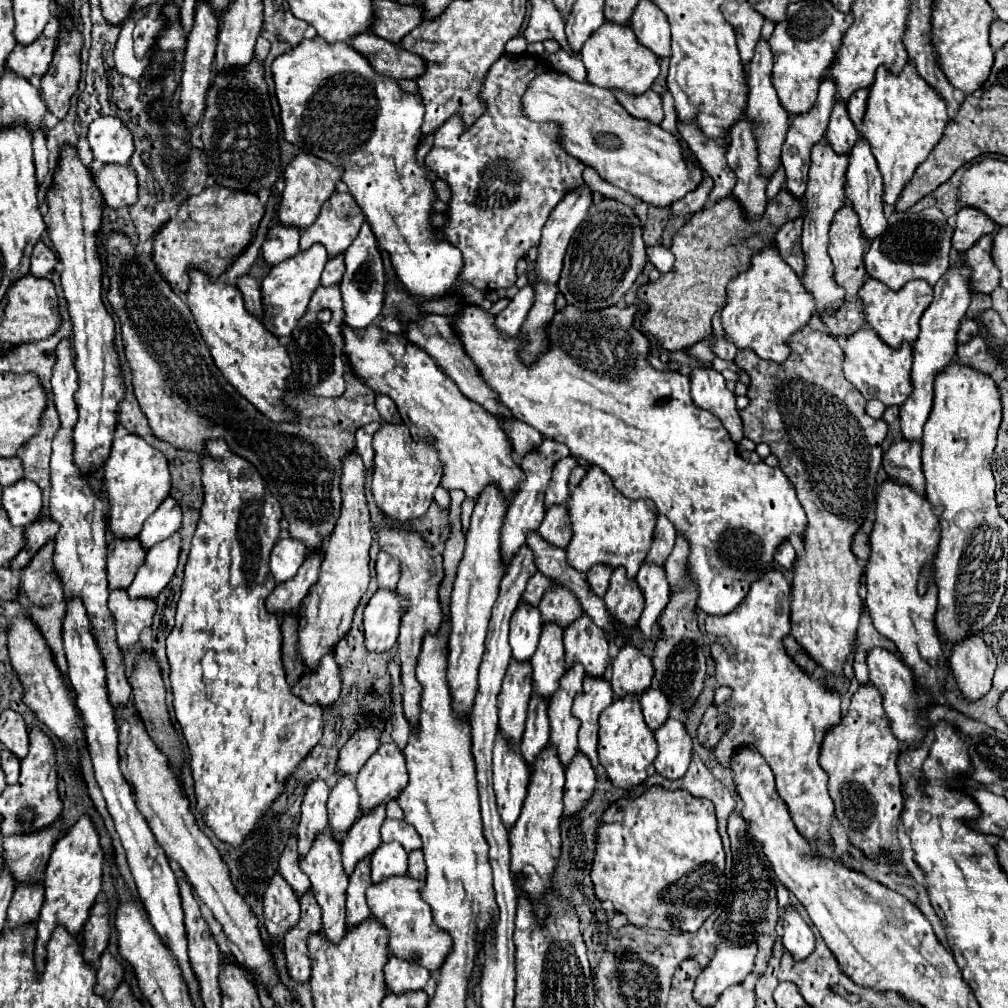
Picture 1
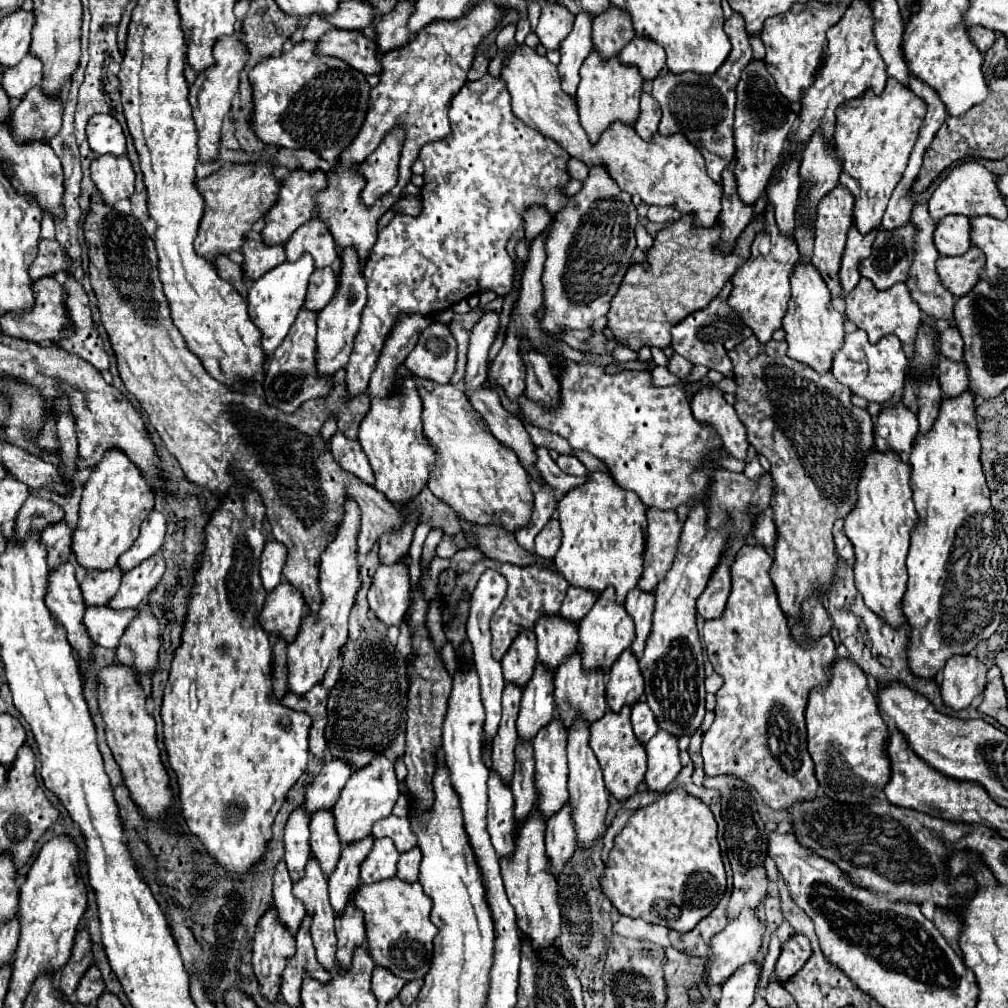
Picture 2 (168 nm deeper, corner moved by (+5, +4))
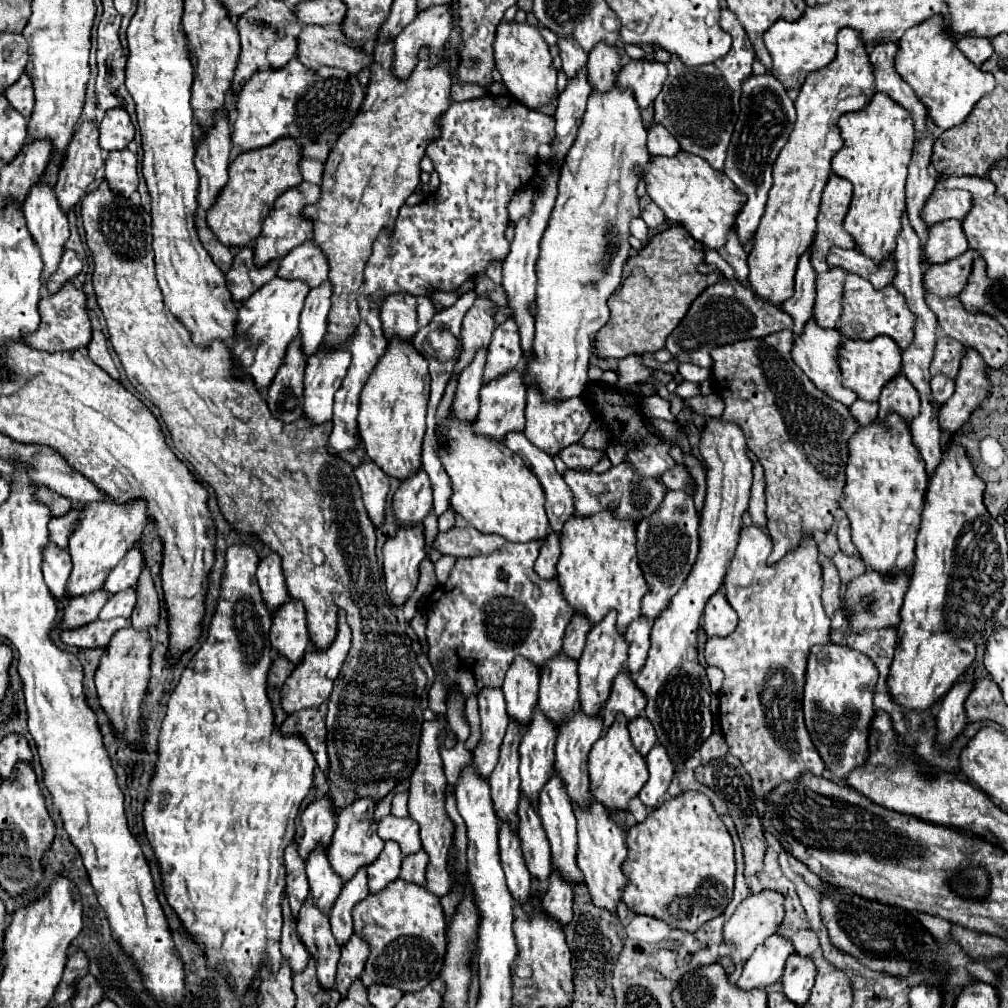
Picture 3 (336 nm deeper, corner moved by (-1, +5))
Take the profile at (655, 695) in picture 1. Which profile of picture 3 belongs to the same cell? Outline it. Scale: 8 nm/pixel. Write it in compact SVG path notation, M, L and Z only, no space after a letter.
M640 715L638 719L632 719L628 729L630 729L632 743L634 743L634 747L636 747L636 751L640 755L646 755L656 745L656 741L658 741L652 723L644 715Z

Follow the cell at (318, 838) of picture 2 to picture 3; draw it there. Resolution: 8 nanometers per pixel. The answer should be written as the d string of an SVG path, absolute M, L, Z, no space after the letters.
M316 847L310 853L310 859L306 861L306 875L310 883L310 895L314 897L316 905L324 913L328 913L342 889L342 879L334 875L334 869L330 867L330 861L326 855L326 847Z

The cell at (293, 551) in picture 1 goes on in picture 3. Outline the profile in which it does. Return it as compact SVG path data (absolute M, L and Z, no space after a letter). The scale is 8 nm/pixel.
M274 551L268 553L264 559L260 559L256 577L258 577L262 597L270 609L270 613L288 601L288 589L286 589L284 575L282 575L282 559L278 559L278 555L274 555Z

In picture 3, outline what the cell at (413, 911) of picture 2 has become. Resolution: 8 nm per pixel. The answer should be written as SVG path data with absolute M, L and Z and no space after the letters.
M426 851L404 857L400 871L402 879L388 883L378 893L370 893L352 911L354 931L370 945L370 957L366 961L364 973L374 983L394 985L402 993L420 991L422 987L430 985L438 977L446 953L446 921L440 899L420 887L424 885L426 865Z

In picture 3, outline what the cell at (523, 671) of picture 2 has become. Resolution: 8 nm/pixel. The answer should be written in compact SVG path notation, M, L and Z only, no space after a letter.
M514 659L510 671L506 673L502 691L506 697L506 711L520 725L526 725L532 717L532 709L538 703L538 681L540 671L530 663L530 659Z

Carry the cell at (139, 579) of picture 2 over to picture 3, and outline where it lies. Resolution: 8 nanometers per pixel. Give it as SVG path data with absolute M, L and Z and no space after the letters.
M136 587L120 591L114 595L104 609L100 611L100 619L114 619L114 617L130 617L136 605Z

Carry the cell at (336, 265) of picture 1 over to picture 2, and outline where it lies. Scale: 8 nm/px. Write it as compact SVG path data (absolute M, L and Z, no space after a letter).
M332 268L314 270L314 274L310 276L304 308L310 312L320 312L334 298L336 288L338 288L338 276Z

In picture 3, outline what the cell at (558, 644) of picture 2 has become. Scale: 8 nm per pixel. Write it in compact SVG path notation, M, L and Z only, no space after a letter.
M558 653L540 671L540 699L544 715L562 723L578 707L578 663Z

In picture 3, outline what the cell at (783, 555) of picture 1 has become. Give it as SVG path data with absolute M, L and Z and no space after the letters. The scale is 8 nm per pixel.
M754 461L754 483L752 483L748 513L756 527L766 527L766 521L768 521L766 519L766 477L758 461Z

